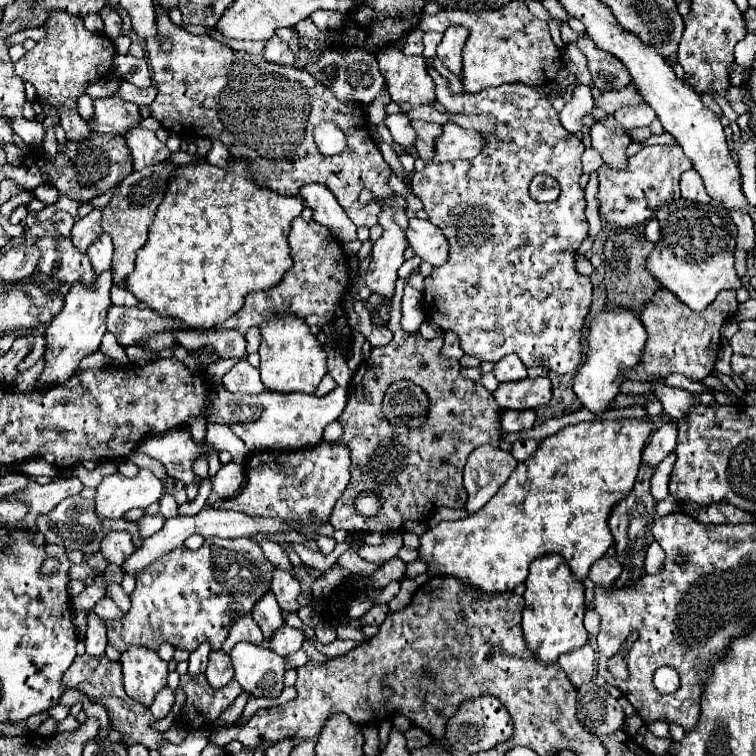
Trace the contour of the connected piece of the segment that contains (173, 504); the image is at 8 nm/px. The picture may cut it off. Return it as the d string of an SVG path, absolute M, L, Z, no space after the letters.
M165 494L165 496L161 498L161 514L163 514L165 518L177 516L177 502L171 494Z

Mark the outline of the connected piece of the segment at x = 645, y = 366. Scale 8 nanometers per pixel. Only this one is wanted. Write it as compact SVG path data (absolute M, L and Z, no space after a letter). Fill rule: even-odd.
M657 290L657 294L645 302L641 312L641 322L647 330L645 350L641 352L641 362L633 370L625 370L627 380L647 382L653 376L669 376L673 372L687 376L689 380L701 382L705 376L713 372L713 364L717 360L717 350L721 342L719 326L725 318L733 316L737 310L737 296L735 290L721 292L713 306L707 306L701 314L689 310L681 300L673 298L669 290Z

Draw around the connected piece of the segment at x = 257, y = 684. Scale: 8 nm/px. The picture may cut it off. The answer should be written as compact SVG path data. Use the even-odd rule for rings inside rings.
M241 642L229 656L233 660L235 680L251 696L277 698L285 688L285 658L273 654L273 650Z

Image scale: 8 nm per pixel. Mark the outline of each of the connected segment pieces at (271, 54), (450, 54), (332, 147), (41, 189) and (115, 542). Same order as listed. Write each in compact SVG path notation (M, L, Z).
M273 36L265 42L265 58L269 62L275 62L275 64L287 64L287 66L293 66L295 62L295 56L293 56L293 50L287 42L283 42L279 36Z
M451 26L445 30L445 36L441 44L437 46L437 56L443 62L443 66L453 72L457 78L461 78L461 50L467 40L469 30L463 26Z
M322 122L315 128L315 144L321 154L335 156L347 148L347 138L334 122Z
M47 182L41 184L41 186L37 186L37 190L35 190L33 194L35 194L37 200L41 200L41 202L45 202L45 204L55 204L55 202L59 200L59 192L57 192L57 188L49 186Z
M109 532L101 542L101 554L105 556L105 560L111 564L117 564L119 568L121 568L121 562L125 562L129 554L133 554L133 550L135 546L129 532Z

